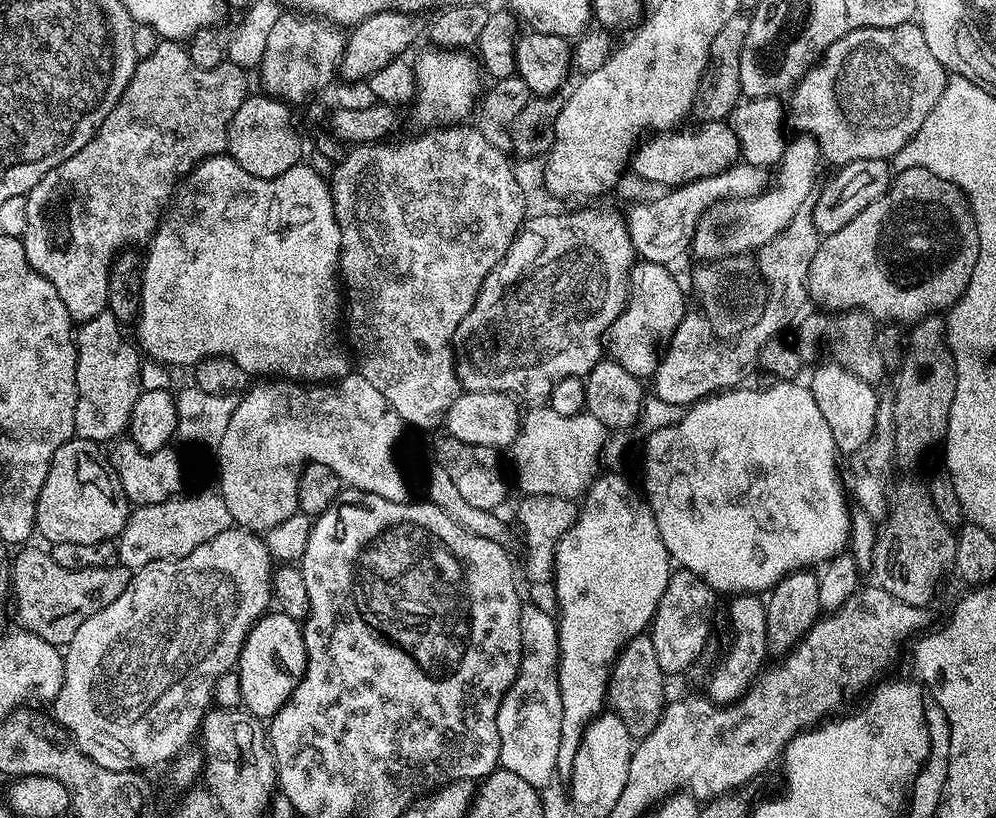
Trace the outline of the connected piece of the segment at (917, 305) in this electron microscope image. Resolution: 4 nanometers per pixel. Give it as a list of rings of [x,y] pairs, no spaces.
[[[907,168],[906,170],[896,172],[895,175],[893,175],[892,183],[889,184],[886,191],[884,191],[882,198],[878,198],[874,202],[870,202],[870,206],[866,206],[866,210],[862,210],[862,214],[858,214],[854,218],[850,218],[850,222],[846,222],[846,226],[842,226],[842,230],[829,232],[823,237],[823,239],[821,239],[820,245],[818,246],[818,254],[814,254],[814,262],[810,262],[810,274],[808,275],[808,298],[813,305],[816,303],[817,306],[820,307],[817,309],[827,310],[832,314],[849,310],[859,310],[861,312],[868,313],[868,315],[877,322],[891,322],[901,326],[911,326],[915,324],[916,321],[923,320],[925,316],[943,313],[945,310],[951,308],[953,304],[957,304],[959,302],[960,296],[972,280],[972,275],[974,274],[974,262],[978,262],[978,230],[976,229],[976,223],[974,222],[972,208],[968,205],[968,200],[964,196],[963,192],[961,192],[958,186],[954,186],[950,182],[946,182],[946,178],[938,178],[938,174],[930,174],[930,170],[926,170],[925,168]]]

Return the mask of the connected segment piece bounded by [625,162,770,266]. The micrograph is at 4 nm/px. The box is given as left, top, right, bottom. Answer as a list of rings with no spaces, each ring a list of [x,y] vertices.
[[[737,162],[717,176],[707,176],[701,180],[692,180],[678,188],[665,191],[664,196],[652,200],[649,204],[636,204],[625,215],[631,244],[637,255],[655,264],[673,265],[684,252],[691,247],[691,242],[699,220],[710,206],[721,200],[750,198],[764,191],[770,183],[768,168],[759,168],[745,162]]]

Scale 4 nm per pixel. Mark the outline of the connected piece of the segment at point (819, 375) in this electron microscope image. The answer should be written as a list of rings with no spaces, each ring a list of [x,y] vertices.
[[[834,362],[817,363],[812,372],[812,397],[818,402],[818,410],[822,410],[822,418],[830,426],[830,434],[834,434],[834,442],[841,453],[851,454],[861,450],[867,440],[874,434],[875,414],[878,413],[881,397],[876,396],[877,389],[873,385],[854,378],[848,370]]]

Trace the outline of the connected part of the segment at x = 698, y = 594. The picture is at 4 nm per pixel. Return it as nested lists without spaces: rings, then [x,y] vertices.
[[[683,570],[673,571],[650,625],[658,666],[662,666],[665,674],[686,671],[703,654],[704,647],[708,644],[708,635],[712,632],[716,600],[718,593],[709,584],[702,582],[698,574]]]

